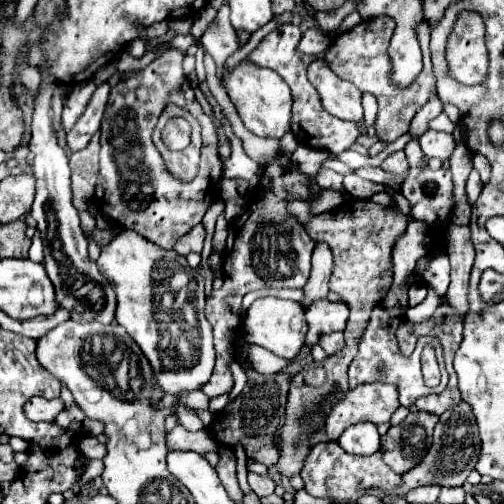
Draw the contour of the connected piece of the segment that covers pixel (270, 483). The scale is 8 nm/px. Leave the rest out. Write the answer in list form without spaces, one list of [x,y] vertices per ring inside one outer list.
[[[248,472],[248,484],[260,498],[274,494],[274,480],[272,478],[264,478],[264,476],[258,476],[254,472]]]

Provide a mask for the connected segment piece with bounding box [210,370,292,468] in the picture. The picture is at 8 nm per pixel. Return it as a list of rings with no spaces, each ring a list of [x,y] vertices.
[[[248,370],[248,384],[244,392],[228,404],[220,414],[214,416],[214,424],[210,426],[210,434],[224,446],[234,446],[236,442],[242,442],[246,448],[248,458],[254,458],[268,468],[278,462],[278,454],[272,446],[272,438],[280,424],[284,424],[284,412],[288,402],[288,386],[292,376],[286,374],[272,374],[264,376],[254,370]]]

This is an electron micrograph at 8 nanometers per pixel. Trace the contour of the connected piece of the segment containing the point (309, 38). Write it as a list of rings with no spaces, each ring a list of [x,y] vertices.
[[[310,28],[306,30],[306,34],[302,36],[300,44],[298,44],[298,50],[304,52],[304,54],[312,54],[312,56],[318,56],[322,54],[324,50],[328,50],[330,46],[330,38],[326,32],[322,32],[320,28]]]

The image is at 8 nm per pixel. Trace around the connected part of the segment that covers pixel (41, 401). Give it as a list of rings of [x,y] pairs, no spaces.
[[[32,398],[26,404],[26,416],[30,420],[46,420],[46,422],[54,422],[54,418],[58,416],[58,412],[64,410],[64,400],[62,398],[54,398],[54,400],[46,400],[46,398]]]

